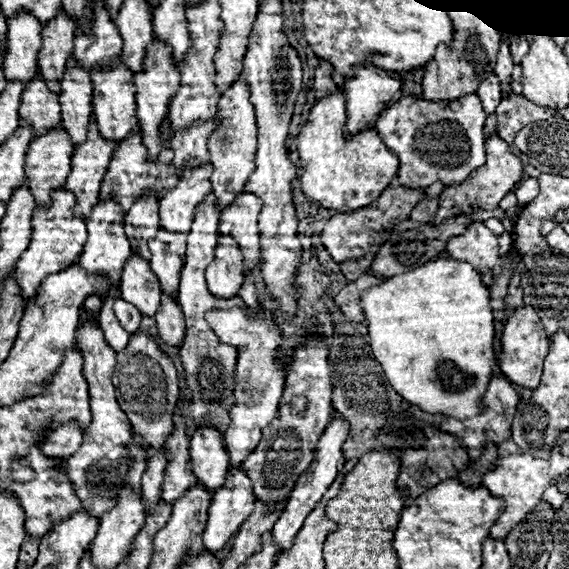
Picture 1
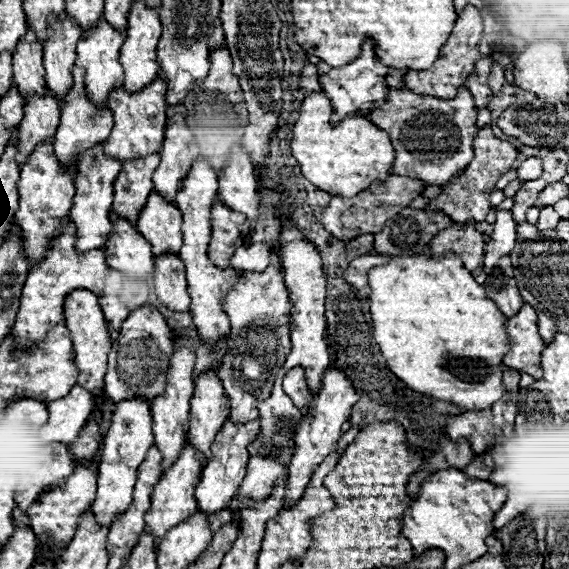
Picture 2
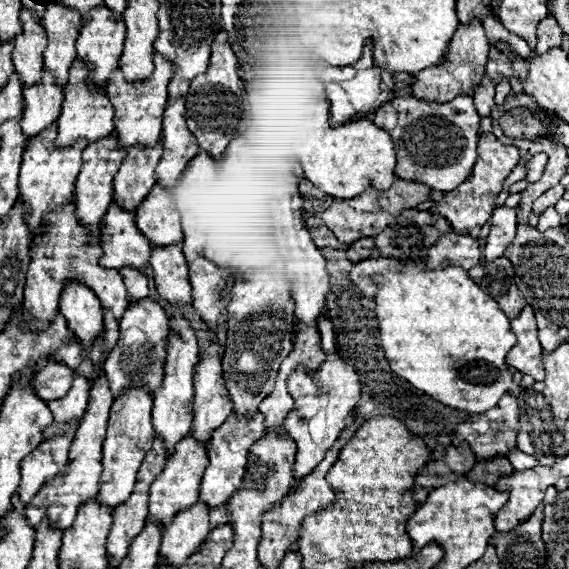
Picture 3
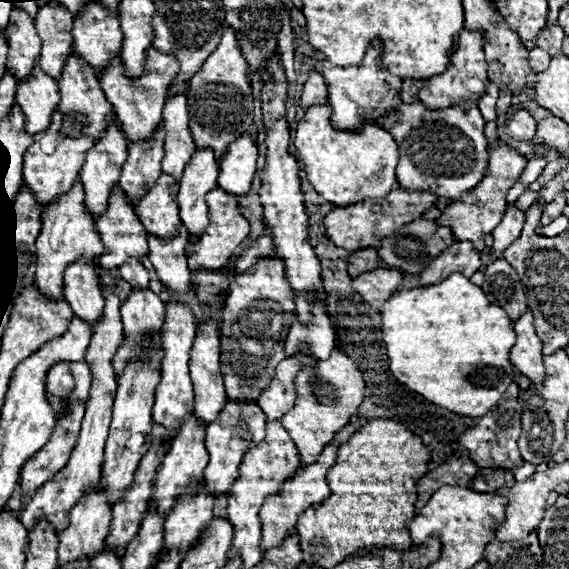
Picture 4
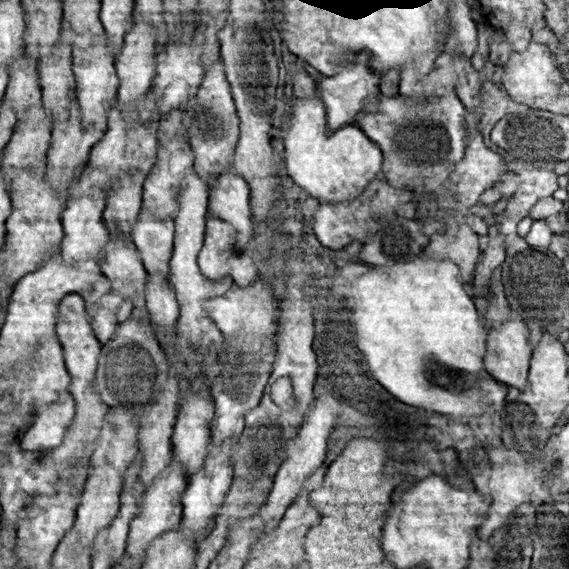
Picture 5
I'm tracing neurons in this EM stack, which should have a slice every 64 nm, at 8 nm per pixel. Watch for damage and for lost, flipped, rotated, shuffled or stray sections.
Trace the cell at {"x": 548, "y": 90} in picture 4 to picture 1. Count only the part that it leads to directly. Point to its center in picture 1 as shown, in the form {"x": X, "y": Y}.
{"x": 547, "y": 77}

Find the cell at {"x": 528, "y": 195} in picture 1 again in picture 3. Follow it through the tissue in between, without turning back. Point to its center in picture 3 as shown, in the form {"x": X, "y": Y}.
{"x": 536, "y": 166}

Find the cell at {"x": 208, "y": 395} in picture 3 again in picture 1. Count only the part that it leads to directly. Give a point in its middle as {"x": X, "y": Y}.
{"x": 210, "y": 461}

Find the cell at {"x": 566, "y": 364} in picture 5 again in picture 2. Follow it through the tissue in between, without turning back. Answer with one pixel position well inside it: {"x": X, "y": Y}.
{"x": 542, "y": 409}

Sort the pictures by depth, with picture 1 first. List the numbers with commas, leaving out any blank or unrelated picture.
1, 5, 2, 3, 4

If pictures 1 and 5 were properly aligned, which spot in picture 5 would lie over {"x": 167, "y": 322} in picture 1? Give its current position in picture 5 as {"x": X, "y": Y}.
{"x": 159, "y": 312}

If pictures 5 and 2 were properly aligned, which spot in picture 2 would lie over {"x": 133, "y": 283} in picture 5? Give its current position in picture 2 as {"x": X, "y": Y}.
{"x": 143, "y": 277}

